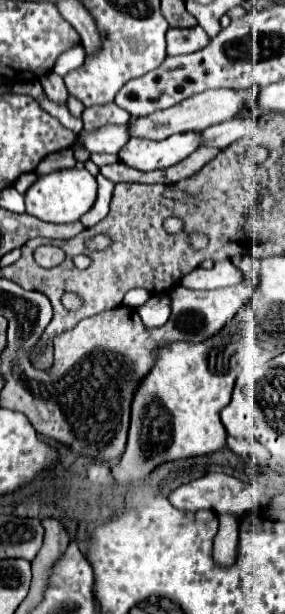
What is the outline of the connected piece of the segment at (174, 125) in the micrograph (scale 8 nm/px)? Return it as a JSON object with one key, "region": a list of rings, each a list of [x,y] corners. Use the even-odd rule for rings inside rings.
{"region":[[[252,88],[252,90],[208,90],[204,94],[196,94],[196,98],[186,98],[184,102],[168,108],[168,110],[160,110],[156,114],[150,114],[148,118],[138,118],[130,124],[130,136],[132,138],[148,138],[148,140],[164,140],[176,132],[202,132],[212,124],[220,124],[224,120],[232,120],[240,106],[244,106],[244,102],[248,102],[248,98],[256,98],[256,94],[260,92],[260,88]]]}

